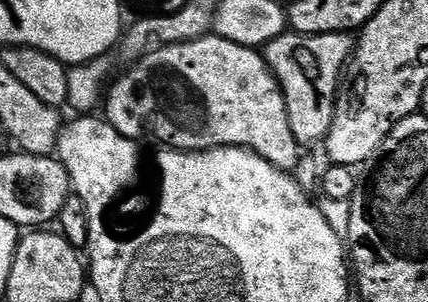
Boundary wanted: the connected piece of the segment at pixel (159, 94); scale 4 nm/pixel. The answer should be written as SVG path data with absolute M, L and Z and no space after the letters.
M204 36L195 38L192 42L178 42L172 46L160 46L151 50L148 54L144 54L142 58L134 63L132 70L127 70L115 83L111 86L111 95L106 95L107 114L106 121L116 126L121 132L121 136L131 138L131 114L148 130L151 134L156 134L168 147L177 150L216 150L219 146L240 146L246 150L252 150L257 156L261 156L265 160L269 160L269 164L273 164L279 170L288 172L294 171L301 157L301 147L299 142L293 136L293 128L289 128L289 112L285 108L285 96L281 92L279 82L275 79L275 73L267 67L267 62L263 59L262 53L258 49L242 46L241 44L233 44L233 40L225 40L218 36Z

